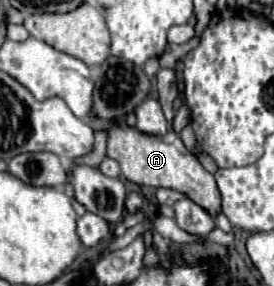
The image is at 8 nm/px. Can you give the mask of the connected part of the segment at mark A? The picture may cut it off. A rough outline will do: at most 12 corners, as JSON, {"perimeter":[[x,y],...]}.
{"perimeter":[[108,129],[108,157],[136,185],[170,187],[214,219],[222,197],[182,139]]}

